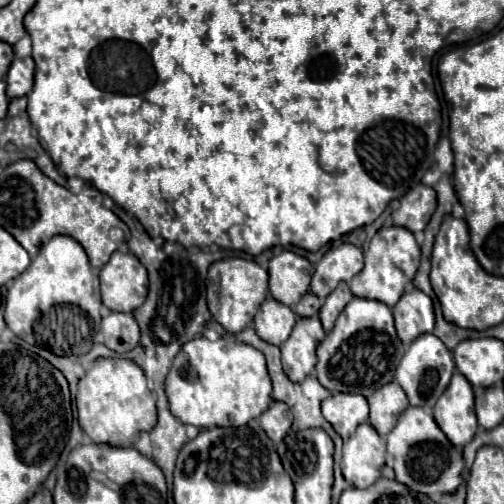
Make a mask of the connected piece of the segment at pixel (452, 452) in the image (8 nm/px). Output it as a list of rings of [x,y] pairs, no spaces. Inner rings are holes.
[[[408,407],[408,411],[400,415],[400,423],[386,437],[386,453],[386,463],[396,471],[396,481],[404,483],[412,491],[420,491],[430,497],[444,493],[452,495],[462,483],[462,447],[452,447],[434,417],[424,407]]]

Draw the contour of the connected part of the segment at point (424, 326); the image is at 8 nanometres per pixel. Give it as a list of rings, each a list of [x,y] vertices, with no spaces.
[[[420,289],[404,293],[402,299],[392,307],[392,311],[400,341],[406,345],[412,343],[418,335],[432,333],[434,329],[432,299]]]

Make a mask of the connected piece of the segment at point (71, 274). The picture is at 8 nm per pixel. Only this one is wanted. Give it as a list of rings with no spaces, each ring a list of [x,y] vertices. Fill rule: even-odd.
[[[56,235],[46,243],[30,267],[8,287],[6,325],[24,341],[40,345],[56,355],[88,353],[100,325],[98,275],[90,267],[86,251],[76,239]]]

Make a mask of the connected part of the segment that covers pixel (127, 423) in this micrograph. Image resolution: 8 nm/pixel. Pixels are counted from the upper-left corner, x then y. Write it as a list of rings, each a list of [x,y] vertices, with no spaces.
[[[96,359],[78,383],[76,405],[80,427],[94,443],[132,447],[142,431],[150,431],[156,425],[154,395],[146,385],[144,371],[130,359]]]

